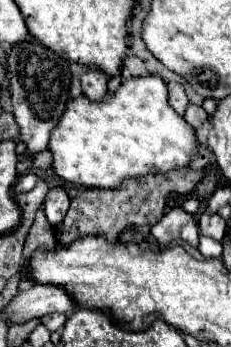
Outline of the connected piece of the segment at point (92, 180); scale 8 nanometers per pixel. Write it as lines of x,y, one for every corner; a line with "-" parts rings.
143,75
125,79
117,91
107,93
99,103
89,101
85,95
69,99
57,127
51,131
49,151
53,155
53,171
61,179
85,187
113,189
125,177
141,177
187,167
191,155
197,151
197,139
195,131
185,123
185,119
169,107
165,81
159,75

